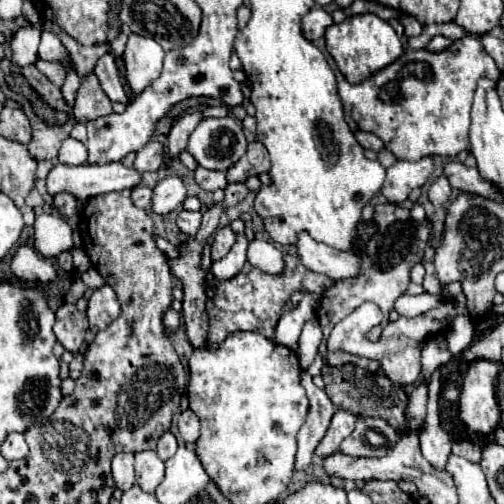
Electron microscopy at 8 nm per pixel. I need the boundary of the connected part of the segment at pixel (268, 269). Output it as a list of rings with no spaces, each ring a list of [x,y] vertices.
[[[254,239],[248,245],[248,261],[250,265],[270,275],[280,275],[284,271],[284,253],[262,239]]]

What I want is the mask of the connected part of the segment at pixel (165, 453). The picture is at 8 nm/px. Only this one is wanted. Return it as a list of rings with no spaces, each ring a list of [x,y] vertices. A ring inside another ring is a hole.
[[[166,431],[166,433],[164,433],[160,439],[158,439],[158,447],[156,447],[156,451],[158,451],[158,457],[160,457],[162,461],[170,459],[170,457],[174,455],[176,447],[178,447],[178,443],[176,443],[176,437],[174,437],[170,431]]]

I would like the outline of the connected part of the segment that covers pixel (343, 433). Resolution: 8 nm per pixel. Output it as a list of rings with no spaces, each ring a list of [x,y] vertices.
[[[338,409],[332,417],[332,423],[330,423],[324,439],[316,447],[316,455],[320,455],[320,457],[334,455],[338,451],[342,439],[354,431],[354,425],[356,425],[356,415],[352,415],[350,411]]]

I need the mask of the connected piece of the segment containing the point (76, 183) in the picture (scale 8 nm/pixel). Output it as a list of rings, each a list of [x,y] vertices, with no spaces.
[[[106,163],[106,165],[82,165],[82,167],[66,167],[54,165],[48,173],[46,189],[54,197],[56,193],[68,191],[76,199],[86,201],[94,195],[134,189],[142,181],[142,173],[134,167],[126,167],[124,163]]]

